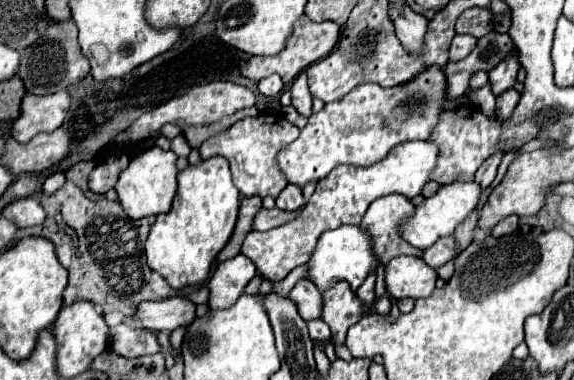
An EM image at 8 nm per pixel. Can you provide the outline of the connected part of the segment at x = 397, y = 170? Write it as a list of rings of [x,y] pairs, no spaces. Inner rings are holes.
[[[404,142],[394,146],[386,158],[370,164],[370,166],[352,166],[352,164],[338,164],[326,178],[322,178],[308,200],[308,204],[300,210],[300,214],[266,232],[250,232],[242,244],[242,254],[248,256],[258,272],[272,282],[284,280],[296,266],[302,266],[310,260],[310,250],[314,250],[318,236],[324,230],[338,228],[342,224],[360,224],[362,216],[366,214],[368,206],[388,194],[402,194],[414,198],[422,192],[424,184],[430,180],[430,170],[434,170],[438,150],[434,150],[432,142]]]

